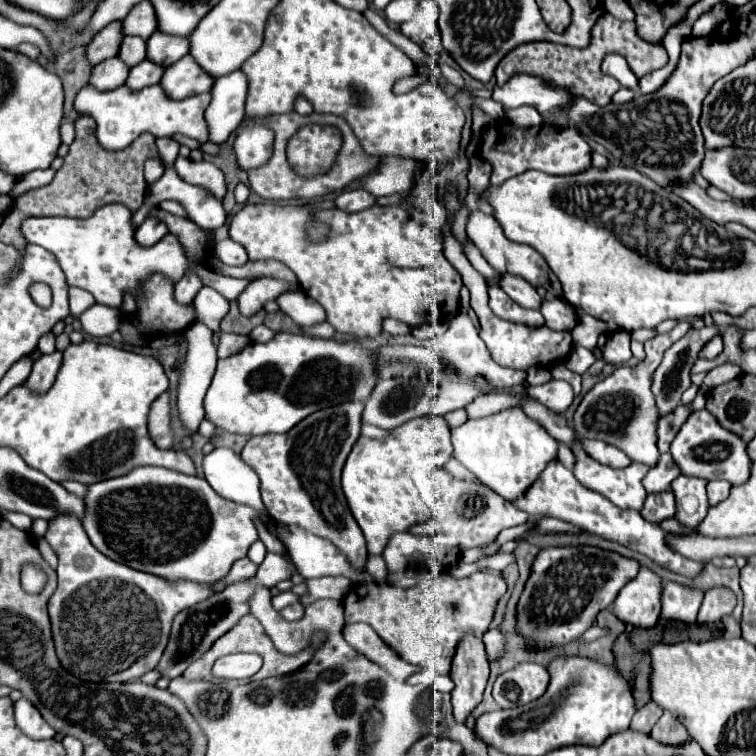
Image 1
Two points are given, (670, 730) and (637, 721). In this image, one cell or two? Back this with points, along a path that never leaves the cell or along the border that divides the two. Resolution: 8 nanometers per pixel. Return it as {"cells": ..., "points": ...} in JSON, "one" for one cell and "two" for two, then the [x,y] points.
{"cells":"two","points":[[650,733],[652,731],[652,728],[656,725],[656,722],[663,716],[663,711]]}

